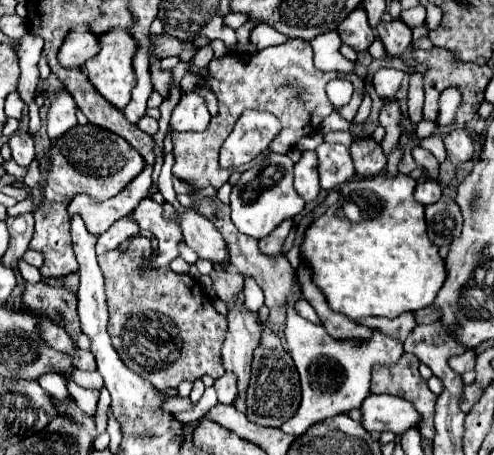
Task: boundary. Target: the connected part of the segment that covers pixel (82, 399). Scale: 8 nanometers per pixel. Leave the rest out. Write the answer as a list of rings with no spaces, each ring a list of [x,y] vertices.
[[[60,373],[60,375],[66,379],[66,383],[68,383],[68,391],[70,391],[70,395],[74,397],[76,405],[78,405],[86,415],[92,417],[92,415],[96,413],[98,391],[94,391],[94,389],[84,389],[84,387],[72,383],[72,373]]]

